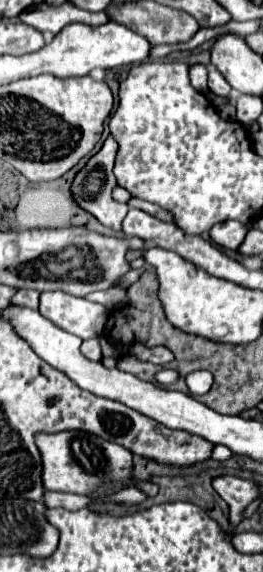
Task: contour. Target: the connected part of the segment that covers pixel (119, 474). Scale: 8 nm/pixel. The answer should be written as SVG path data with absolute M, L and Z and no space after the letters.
M67 430L55 434L37 432L35 444L43 456L43 486L45 490L89 494L99 486L119 484L131 480L131 452L115 442L103 440L95 434L81 430Z

